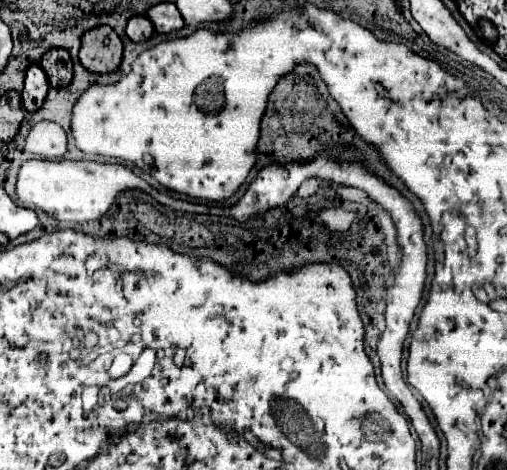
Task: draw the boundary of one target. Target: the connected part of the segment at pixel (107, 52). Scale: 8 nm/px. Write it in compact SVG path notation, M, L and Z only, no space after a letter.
M111 26L87 30L81 38L79 60L89 72L113 72L121 64L123 44Z

